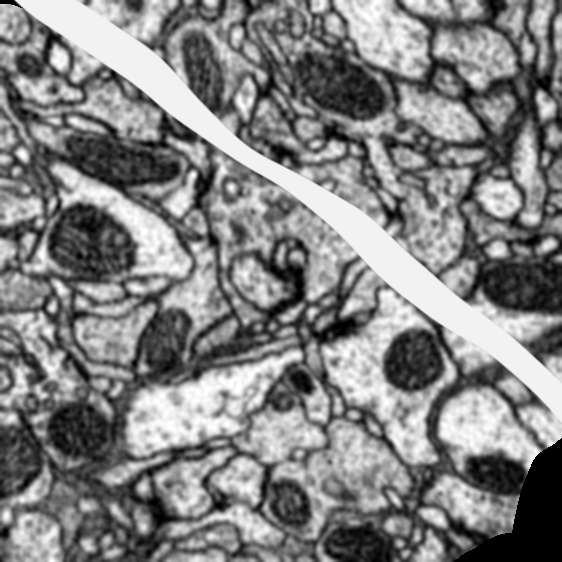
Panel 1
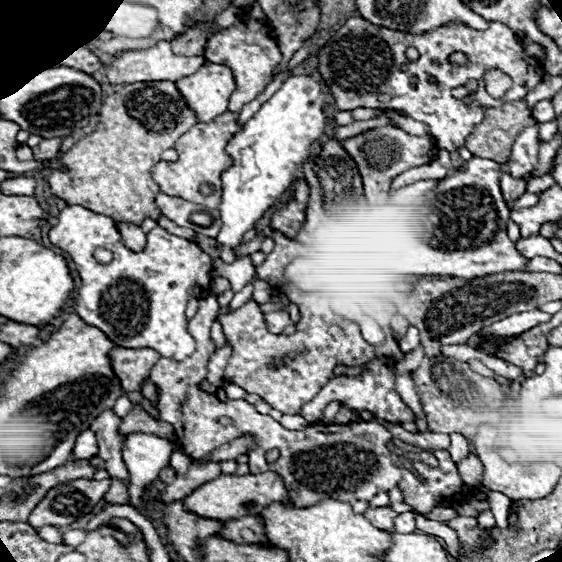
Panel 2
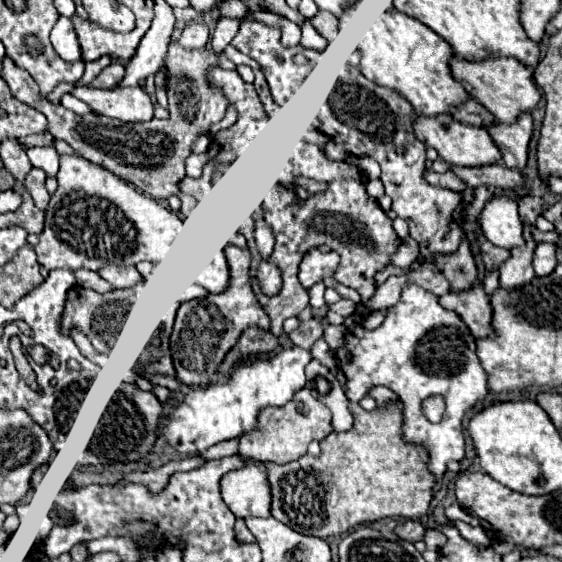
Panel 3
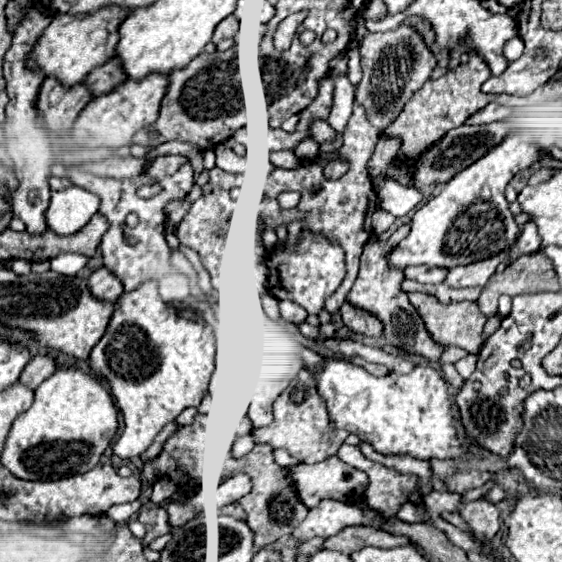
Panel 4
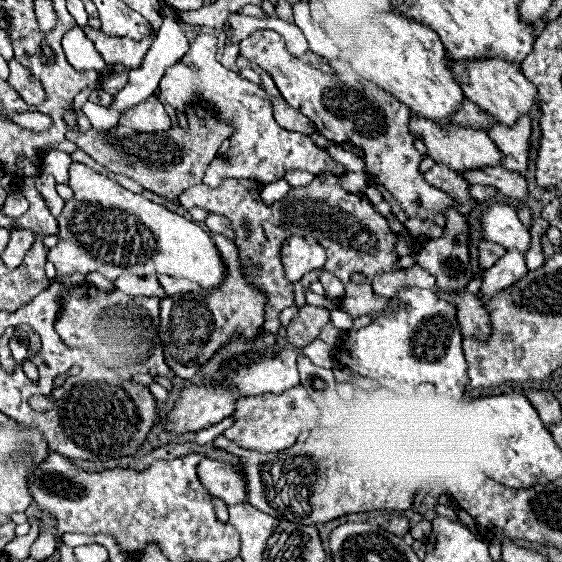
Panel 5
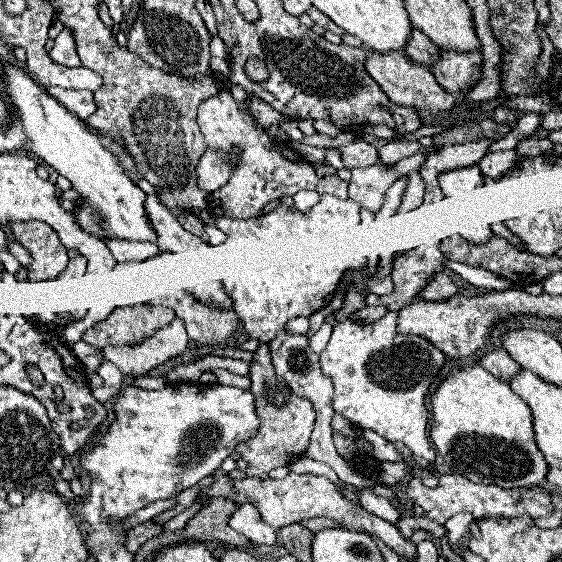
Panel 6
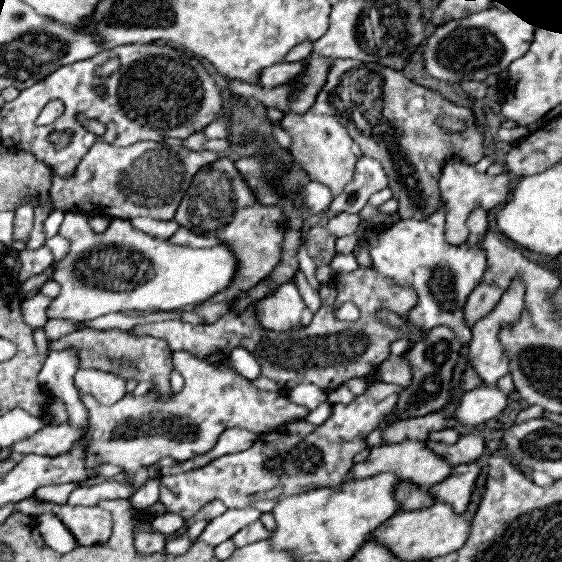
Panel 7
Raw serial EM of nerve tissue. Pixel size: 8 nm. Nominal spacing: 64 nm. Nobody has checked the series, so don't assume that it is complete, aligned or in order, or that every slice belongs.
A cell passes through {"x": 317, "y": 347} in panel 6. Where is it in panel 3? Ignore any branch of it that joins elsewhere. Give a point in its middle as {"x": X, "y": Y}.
{"x": 224, "y": 411}

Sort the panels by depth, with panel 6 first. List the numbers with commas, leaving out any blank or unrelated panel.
6, 4, 1, 2, 3, 5, 7

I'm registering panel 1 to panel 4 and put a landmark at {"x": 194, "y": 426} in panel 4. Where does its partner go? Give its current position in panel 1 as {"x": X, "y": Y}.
{"x": 350, "y": 431}

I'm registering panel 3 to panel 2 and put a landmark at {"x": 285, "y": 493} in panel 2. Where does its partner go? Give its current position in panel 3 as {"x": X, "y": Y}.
{"x": 409, "y": 110}

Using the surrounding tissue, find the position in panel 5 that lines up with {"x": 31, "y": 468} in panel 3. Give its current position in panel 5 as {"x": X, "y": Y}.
{"x": 38, "y": 472}

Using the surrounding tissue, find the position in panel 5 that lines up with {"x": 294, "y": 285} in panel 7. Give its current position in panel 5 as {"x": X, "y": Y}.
{"x": 296, "y": 282}

